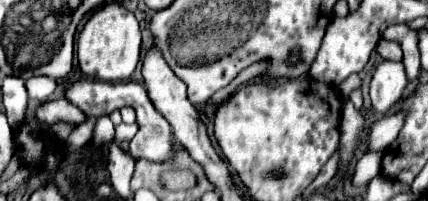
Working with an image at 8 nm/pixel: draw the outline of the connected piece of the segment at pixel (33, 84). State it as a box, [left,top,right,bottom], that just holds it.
[26,77,56,101]

